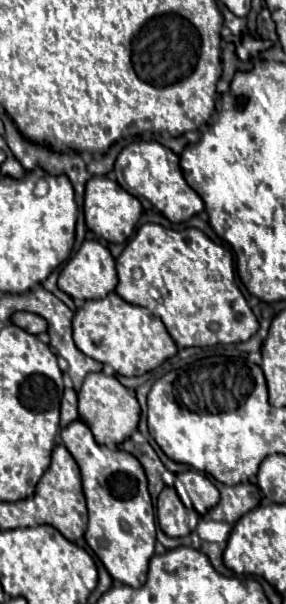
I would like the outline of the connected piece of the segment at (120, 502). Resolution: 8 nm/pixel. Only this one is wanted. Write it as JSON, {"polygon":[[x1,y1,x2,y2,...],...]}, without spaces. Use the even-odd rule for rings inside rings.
{"polygon":[[82,420,62,428,60,436,82,472,82,486,88,504,88,528,84,536,88,546,102,560,114,580,134,588,144,586,148,562,156,544,156,520,144,468,132,458,132,454,98,444]]}

